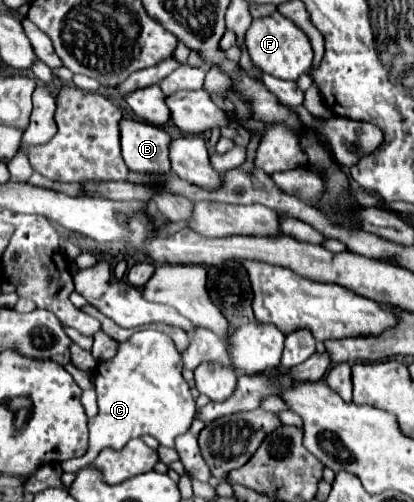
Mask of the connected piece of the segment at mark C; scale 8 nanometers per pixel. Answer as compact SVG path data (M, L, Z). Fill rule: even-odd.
M153 328L137 330L129 340L119 344L115 358L97 364L95 392L99 412L89 418L89 450L81 458L61 464L63 472L77 472L101 452L101 448L123 448L131 438L143 434L153 436L159 444L173 448L175 438L185 434L195 416L195 400L191 398L189 384L181 376L181 354L173 340Z

